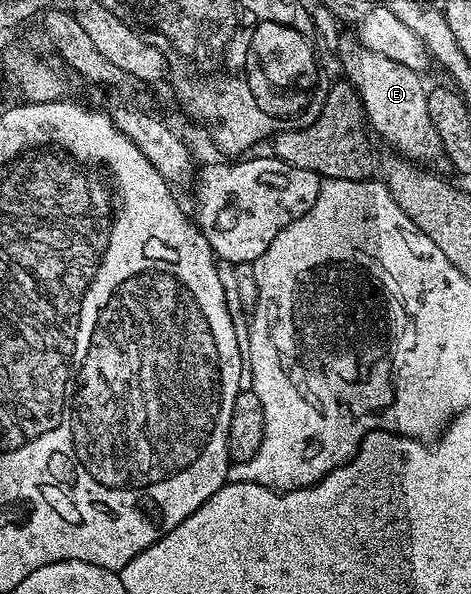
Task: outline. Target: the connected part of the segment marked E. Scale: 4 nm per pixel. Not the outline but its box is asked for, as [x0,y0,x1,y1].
[337,34,448,171]

